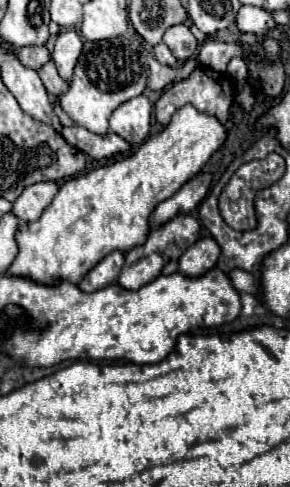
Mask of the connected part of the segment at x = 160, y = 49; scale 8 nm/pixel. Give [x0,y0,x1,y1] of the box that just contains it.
[153,42,177,66]

